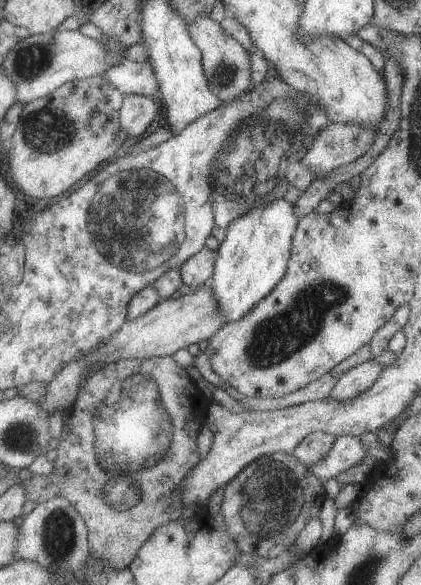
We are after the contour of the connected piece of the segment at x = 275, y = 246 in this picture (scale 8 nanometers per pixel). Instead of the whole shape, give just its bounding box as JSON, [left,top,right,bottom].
[207,197,298,322]

